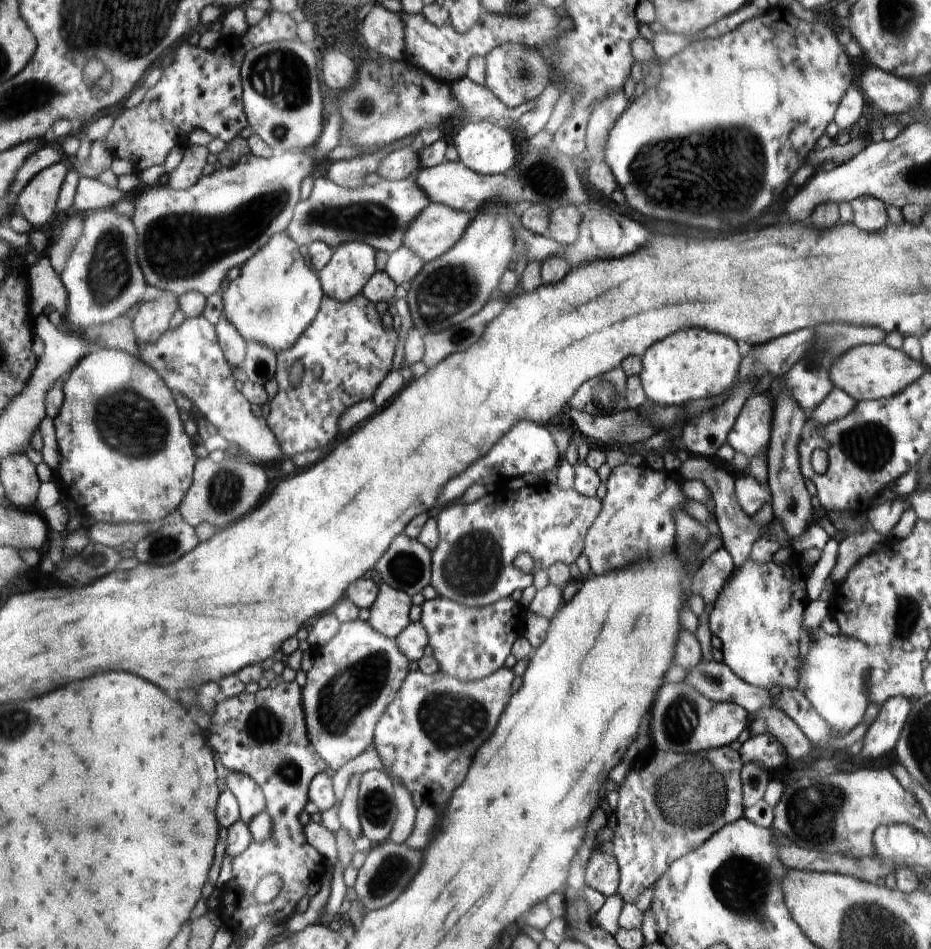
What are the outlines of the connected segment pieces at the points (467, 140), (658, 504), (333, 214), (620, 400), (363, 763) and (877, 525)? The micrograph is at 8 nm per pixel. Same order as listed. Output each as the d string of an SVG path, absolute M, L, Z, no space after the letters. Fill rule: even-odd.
M489 120L465 122L465 126L455 136L455 146L459 150L461 162L465 162L465 166L469 166L471 170L475 170L483 176L501 176L501 174L509 174L509 172L513 172L513 168L517 168L519 158L517 158L517 146L515 146L511 132L507 132L507 128L501 128Z
M645 462L639 466L623 464L611 470L607 478L607 494L601 500L603 510L587 530L585 558L589 560L593 574L607 574L611 570L625 568L643 554L661 556L675 544L675 518L673 512L683 508L685 494L681 490L681 476L667 470L651 470Z
M417 174L403 182L385 180L377 186L365 186L363 190L347 190L331 178L321 176L315 178L311 196L297 204L293 224L287 232L299 246L325 242L337 250L343 244L365 242L375 250L391 254L405 246L405 234L409 232L413 220L417 220L417 216L421 216L429 204L431 198L417 184Z
M617 366L613 368L613 372L605 372L605 376L597 376L597 380L589 380L589 384L585 384L585 388L581 388L577 396L573 396L571 408L583 410L591 416L595 414L611 416L625 412L629 408L625 398L625 384L627 384L627 374L623 372L621 366ZM603 378L607 378L607 382L603 382Z
M369 748L363 756L359 756L357 760L349 762L347 766L343 766L335 776L333 776L333 782L335 782L335 792L337 792L337 800L343 802L345 794L347 794L347 788L353 780L355 774L367 774L371 770L383 770L389 774L389 770L385 768L379 752L375 752L375 748Z
M897 498L895 502L883 502L875 508L871 508L869 514L865 514L867 526L873 528L877 534L881 534L885 540L889 540L889 534L899 524L899 520L905 512L905 506L907 506L905 498Z

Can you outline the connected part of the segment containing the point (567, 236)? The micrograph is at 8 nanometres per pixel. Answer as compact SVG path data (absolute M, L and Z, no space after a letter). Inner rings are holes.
M563 206L551 214L551 230L549 238L561 242L563 246L575 244L579 238L579 226L583 220L583 212L577 206Z

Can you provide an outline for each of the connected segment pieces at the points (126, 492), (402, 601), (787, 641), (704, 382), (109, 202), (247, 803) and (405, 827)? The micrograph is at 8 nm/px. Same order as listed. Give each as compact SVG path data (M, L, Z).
M97 348L93 350L89 356L85 356L71 372L71 378L65 382L65 404L59 412L59 416L55 418L55 428L57 428L57 438L59 438L59 448L61 448L61 468L57 470L57 476L61 480L61 488L67 488L67 492L71 494L71 498L85 508L87 514L91 514L97 522L103 524L153 524L163 520L165 516L169 516L173 510L181 508L181 504L185 502L185 496L189 494L189 490L193 488L191 482L195 482L195 450L193 450L193 442L189 438L189 434L185 432L185 424L181 422L179 416L179 406L175 402L175 392L169 388L169 384L159 376L159 372L149 366L145 360L141 360L139 356L131 356L129 352L123 350L109 350L109 348Z
M381 584L381 594L373 608L369 610L369 622L387 638L397 640L397 636L413 624L409 620L409 610L411 610L411 596L405 592L399 592L391 588L389 584Z
M793 554L783 566L773 562L761 564L747 556L745 564L729 576L729 582L717 594L707 624L711 634L723 644L723 664L727 664L743 682L767 692L773 688L797 690L797 638L803 626L803 612L809 602L807 580L811 574L813 566L805 560L801 562L797 554Z
M685 330L675 332L669 340L653 344L645 356L641 356L643 370L639 374L647 402L665 408L685 406L695 400L711 400L731 390L739 380L739 358L737 346L731 338L705 330Z
M83 176L81 184L79 184L79 192L77 192L77 202L73 212L87 212L87 210L111 210L115 208L115 204L119 204L121 200L125 200L129 194L121 192L119 188L109 188L103 182L99 182L97 178L89 178Z
M223 772L227 778L227 788L233 790L233 794L237 796L239 804L241 804L241 820L245 824L251 824L251 820L261 814L267 812L267 796L265 790L257 784L255 778L241 774L241 772Z
M395 780L395 786L397 786L399 818L397 818L397 826L393 828L393 834L391 834L389 840L403 846L411 838L411 834L413 834L413 830L417 826L417 814L419 814L419 810L413 804L413 796L411 796L409 788L405 788L399 780Z

